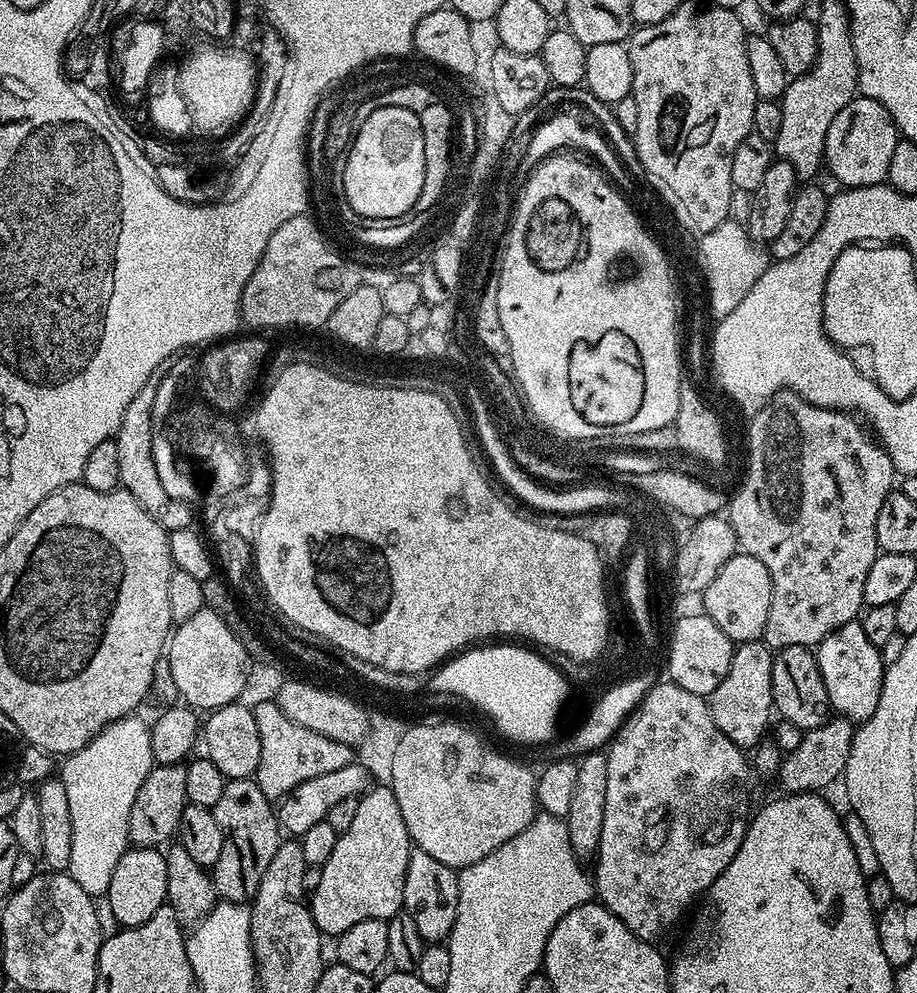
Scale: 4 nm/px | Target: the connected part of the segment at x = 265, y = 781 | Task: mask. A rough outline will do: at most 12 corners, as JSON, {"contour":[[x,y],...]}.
{"contour":[[268,698],[256,785],[273,802],[353,763],[353,749],[286,718]]}

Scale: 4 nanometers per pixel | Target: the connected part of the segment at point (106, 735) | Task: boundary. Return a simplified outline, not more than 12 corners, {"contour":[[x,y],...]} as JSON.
{"contour":[[139,715],[63,761],[69,876],[105,895],[154,766]]}

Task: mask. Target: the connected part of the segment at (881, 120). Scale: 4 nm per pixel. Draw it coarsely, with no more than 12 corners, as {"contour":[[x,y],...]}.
{"contour":[[855,95],[826,130],[844,188],[887,181],[898,139],[878,100]]}

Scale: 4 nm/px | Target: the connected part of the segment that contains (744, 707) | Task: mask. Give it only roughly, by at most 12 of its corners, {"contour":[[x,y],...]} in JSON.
{"contour":[[763,639],[735,645],[708,700],[714,726],[752,750],[774,716]]}

